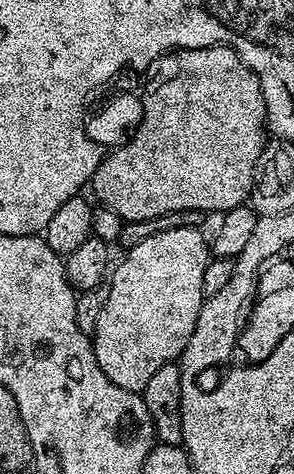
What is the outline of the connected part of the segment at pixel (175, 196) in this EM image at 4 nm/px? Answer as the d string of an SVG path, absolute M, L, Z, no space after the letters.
M209 45L208 47L200 47L199 49L176 49L167 52L158 58L156 62L157 69L158 74L151 81L149 78L144 85L142 122L138 124L137 129L133 130L129 140L119 144L117 147L111 148L114 150L99 165L96 165L94 169L92 190L94 189L95 195L98 196L97 204L103 209L116 211L116 215L120 215L123 222L151 221L169 213L188 211L189 209L195 209L204 215L210 215L210 212L215 209L215 214L221 215L227 213L230 209L234 209L237 205L246 205L250 192L253 189L254 168L268 140L264 91L260 91L258 77L242 62L237 51L235 49L229 49L226 45Z

